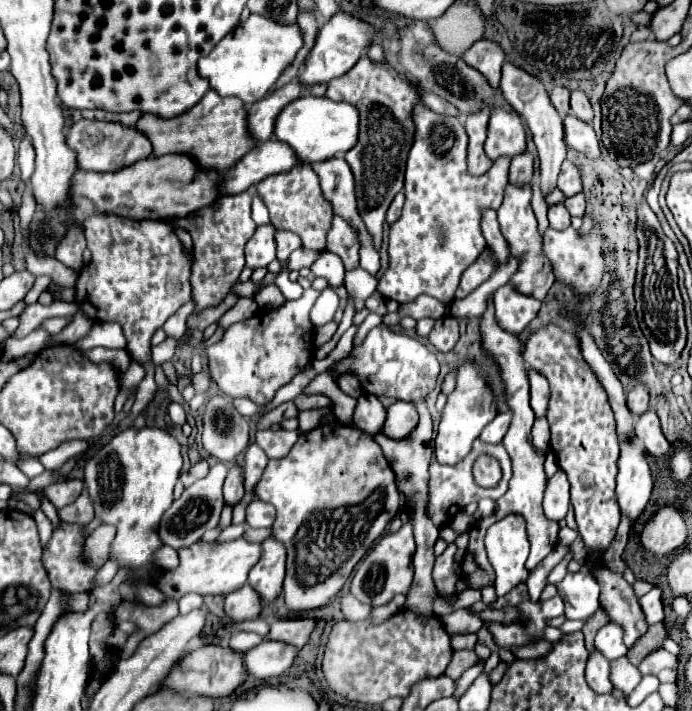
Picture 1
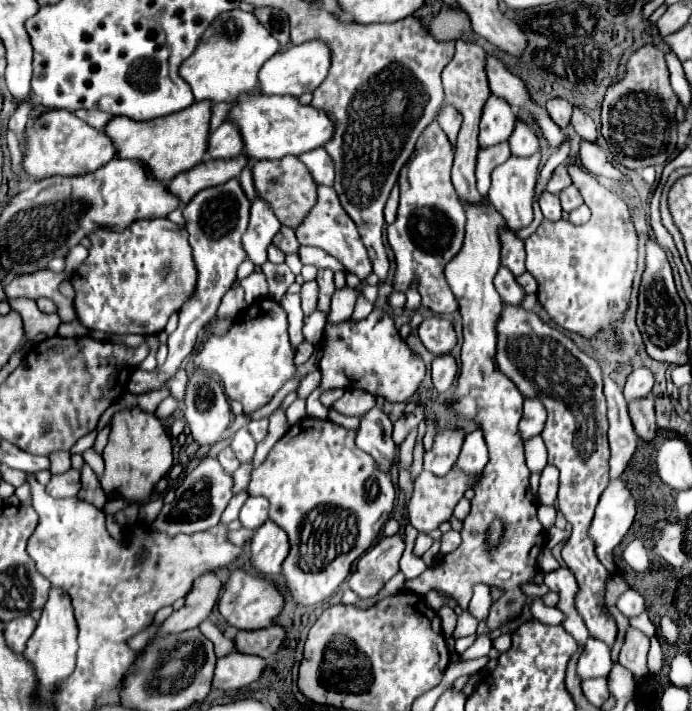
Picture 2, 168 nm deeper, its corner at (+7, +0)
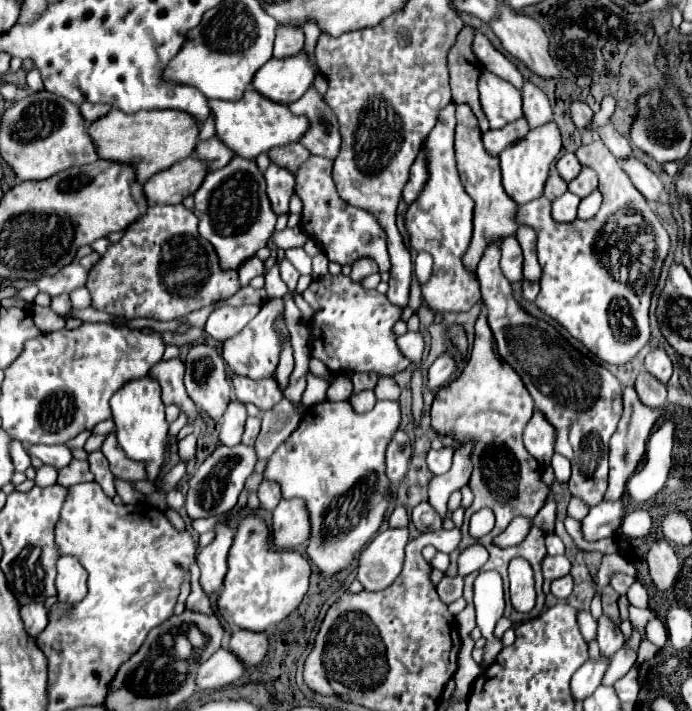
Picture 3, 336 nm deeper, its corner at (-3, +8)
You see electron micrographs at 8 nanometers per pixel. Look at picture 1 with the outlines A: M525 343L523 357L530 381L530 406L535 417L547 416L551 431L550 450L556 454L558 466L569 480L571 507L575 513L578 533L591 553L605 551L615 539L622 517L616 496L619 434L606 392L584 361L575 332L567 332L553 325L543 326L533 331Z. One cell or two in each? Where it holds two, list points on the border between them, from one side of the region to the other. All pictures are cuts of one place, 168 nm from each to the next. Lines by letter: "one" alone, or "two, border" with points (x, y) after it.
A: two, border (527, 367), (533, 367), (547, 379), (548, 404), (545, 411), (546, 414)

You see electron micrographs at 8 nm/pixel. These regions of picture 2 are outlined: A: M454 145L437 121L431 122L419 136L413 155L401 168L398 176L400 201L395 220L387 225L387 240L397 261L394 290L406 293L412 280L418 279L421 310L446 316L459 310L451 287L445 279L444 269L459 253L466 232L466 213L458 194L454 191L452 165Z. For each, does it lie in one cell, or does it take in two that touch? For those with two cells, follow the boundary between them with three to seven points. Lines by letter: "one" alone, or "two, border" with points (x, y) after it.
A: one

